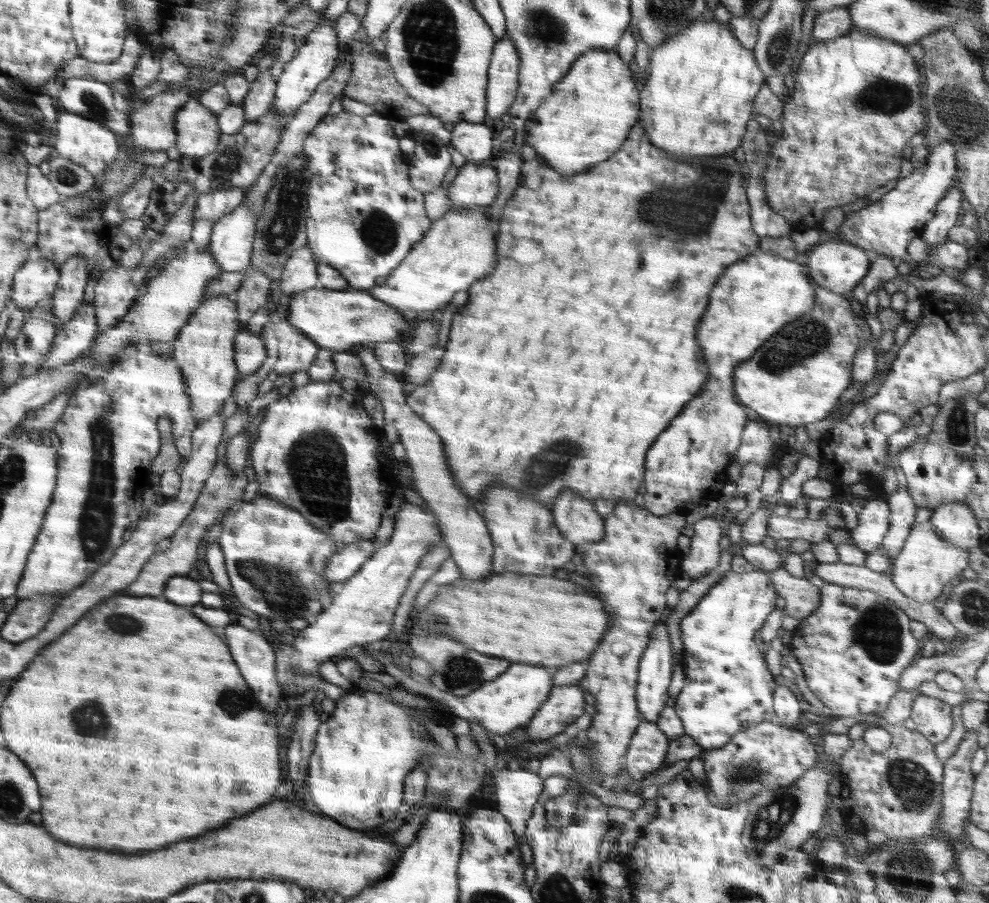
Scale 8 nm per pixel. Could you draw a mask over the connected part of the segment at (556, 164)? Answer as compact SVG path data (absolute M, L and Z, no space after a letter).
M617 49L591 50L572 63L570 70L553 86L552 94L544 98L532 116L528 117L524 127L524 143L534 148L537 156L547 160L547 165L556 172L580 174L580 170L588 170L590 166L604 162L622 146L640 115L640 86L634 66L623 63Z

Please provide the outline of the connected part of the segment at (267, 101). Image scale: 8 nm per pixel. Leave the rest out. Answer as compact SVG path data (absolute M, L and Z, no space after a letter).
M268 70L259 72L255 81L249 84L248 94L241 104L246 123L262 118L269 111L276 85L276 81Z

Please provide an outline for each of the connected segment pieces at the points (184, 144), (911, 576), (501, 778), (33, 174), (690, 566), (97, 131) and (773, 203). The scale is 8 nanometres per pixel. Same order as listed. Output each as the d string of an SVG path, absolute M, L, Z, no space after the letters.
M196 97L182 106L182 109L176 114L174 125L177 131L176 146L179 148L180 154L186 158L206 156L214 152L222 134L218 126L217 115L197 102Z
M915 522L902 550L893 560L891 581L900 592L918 602L933 603L944 590L944 586L969 566L968 548L944 542L931 522Z
M469 721L468 725L471 726L472 738L477 742L481 752L484 754L484 765L487 766L487 774L492 777L495 784L498 811L506 817L508 825L515 830L517 840L520 841L522 835L525 834L526 824L530 820L530 816L532 816L532 808L543 791L543 780L537 772L529 772L528 769L511 770L501 764L490 732L480 723Z
M29 164L27 168L26 190L28 199L39 213L43 213L46 208L62 200L48 177L34 164Z
M705 517L698 520L693 529L690 552L681 562L682 573L688 574L692 581L708 574L718 564L721 555L718 542L724 527L718 519Z
M65 112L58 114L56 121L55 150L60 156L83 166L95 179L102 176L118 156L118 140L110 127L86 115Z
M850 30L845 35L839 36L832 40L818 40L812 42L809 50L803 54L801 65L795 75L794 90L791 92L789 99L783 103L783 114L780 118L782 123L782 133L778 139L771 143L771 151L767 158L767 165L763 172L763 187L766 192L766 199L770 209L784 216L786 223L791 228L802 230L810 229L813 225L821 224L826 210L832 208L848 206L858 199L867 198L876 188L887 184L888 180L899 178L900 164L902 164L904 146L910 144L914 134L923 133L926 127L926 116L923 111L920 93L920 70L916 61L904 44L894 42L889 38L882 38L875 32Z

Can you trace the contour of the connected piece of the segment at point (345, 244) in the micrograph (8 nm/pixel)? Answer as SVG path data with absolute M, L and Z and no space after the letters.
M345 110L340 114L328 113L314 127L310 134L303 142L303 153L308 157L309 169L311 170L311 179L309 182L309 198L307 200L306 210L306 235L307 245L318 258L318 264L335 267L340 275L346 277L348 288L350 289L368 289L376 286L374 280L378 277L390 276L412 253L415 246L418 245L426 237L428 230L434 224L431 216L427 214L426 196L419 189L416 189L412 182L408 182L408 162L406 156L400 152L398 148L398 136L394 136L392 126L388 124L388 120L377 112L373 115L359 116L354 113L347 113Z

